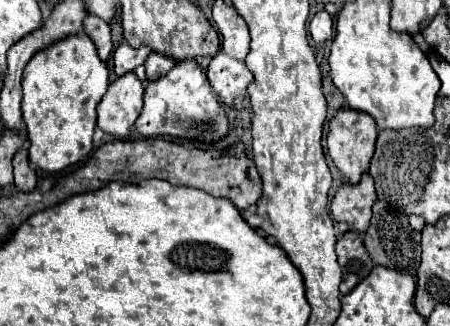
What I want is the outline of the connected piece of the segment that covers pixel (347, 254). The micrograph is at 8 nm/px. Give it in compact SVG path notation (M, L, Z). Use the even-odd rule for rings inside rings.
M350 229L350 231L346 231L344 235L338 237L336 255L338 255L338 263L342 267L340 293L346 295L370 273L374 263L364 249L360 231L354 231L354 229Z

